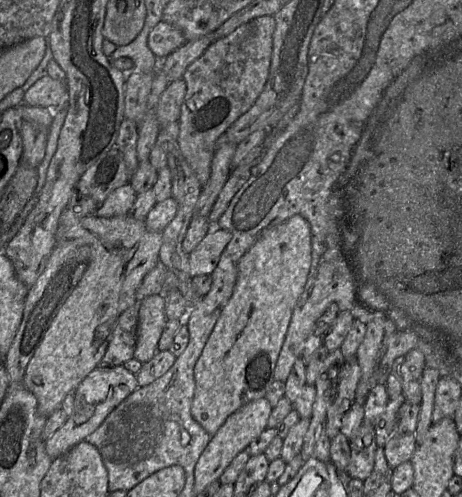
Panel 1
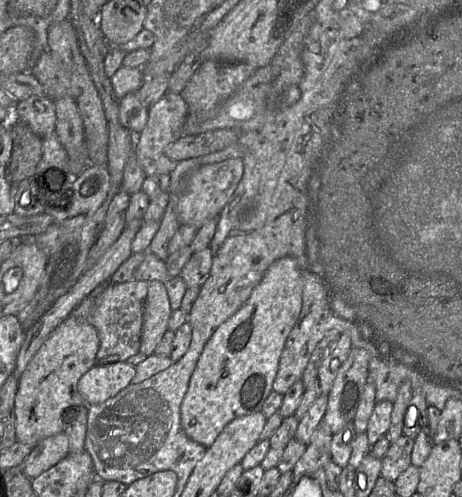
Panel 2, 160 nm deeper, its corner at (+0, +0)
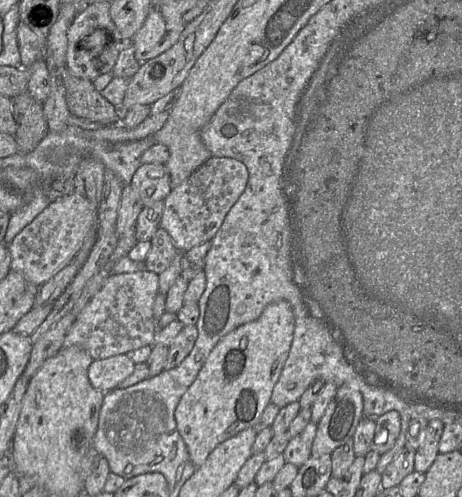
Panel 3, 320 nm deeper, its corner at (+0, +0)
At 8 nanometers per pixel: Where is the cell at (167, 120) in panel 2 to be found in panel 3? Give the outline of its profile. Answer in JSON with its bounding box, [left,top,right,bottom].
[130,163,171,206]

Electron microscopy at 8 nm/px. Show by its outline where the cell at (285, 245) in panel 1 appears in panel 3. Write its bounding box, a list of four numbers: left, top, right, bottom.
[174,300,295,468]

